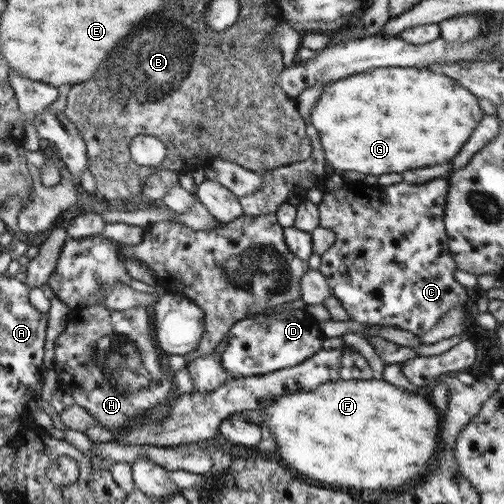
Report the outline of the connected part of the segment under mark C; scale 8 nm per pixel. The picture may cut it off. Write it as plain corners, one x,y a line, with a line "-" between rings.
434,178
419,184
407,184
401,181
387,186
347,183
346,187
335,190
335,192
323,191
321,202
316,205
318,208
318,226
332,230
335,240
320,255
318,271
325,277
327,286
330,288
330,294
338,300
343,310
348,314
349,319
356,320
361,324
398,328
399,330
406,330
407,332
421,335
433,328
440,321
440,318
443,318
451,310
452,306
466,305
468,302
466,288
460,286
453,279
453,272
455,272
456,266
449,254
448,240
444,231
443,207
445,199
447,199
447,190
448,178

